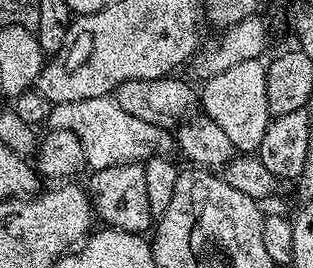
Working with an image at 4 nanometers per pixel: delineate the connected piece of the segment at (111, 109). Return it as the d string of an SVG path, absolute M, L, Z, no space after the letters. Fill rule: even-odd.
M112 95L55 104L47 124L49 128L71 130L71 134L83 142L85 163L93 170L144 162L153 156L169 156L175 148L175 136L170 129L151 126L151 122L142 122L140 118L127 114Z

